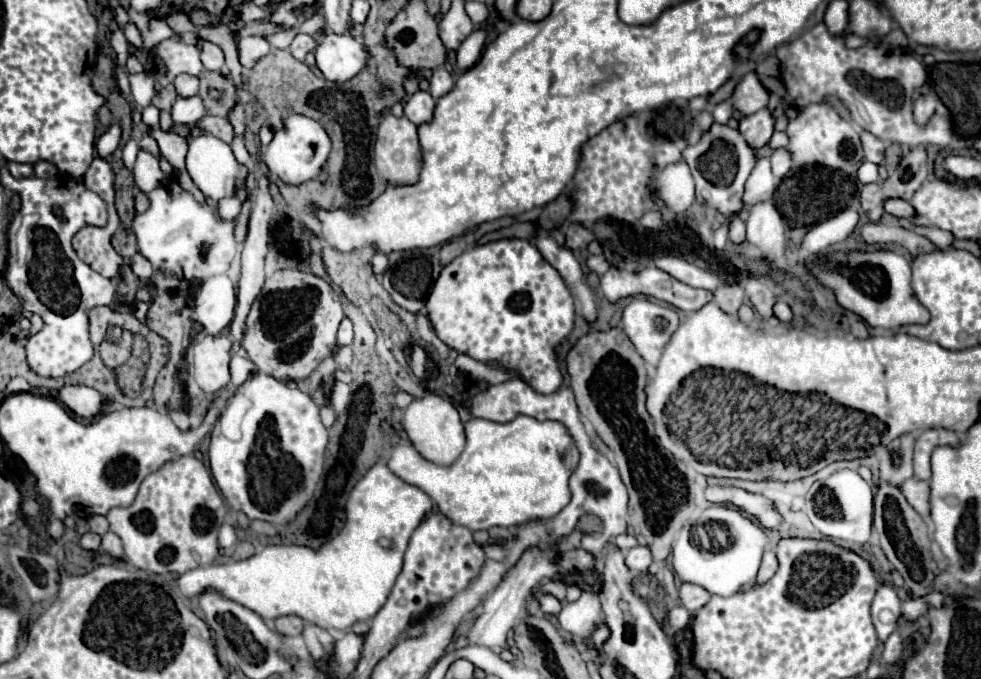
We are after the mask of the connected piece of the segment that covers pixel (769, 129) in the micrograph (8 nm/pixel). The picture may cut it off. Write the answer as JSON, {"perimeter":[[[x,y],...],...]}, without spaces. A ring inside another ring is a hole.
{"perimeter":[[[771,108],[763,112],[755,112],[753,116],[743,116],[739,122],[739,132],[745,136],[751,148],[763,148],[773,136],[775,120],[771,116]]]}

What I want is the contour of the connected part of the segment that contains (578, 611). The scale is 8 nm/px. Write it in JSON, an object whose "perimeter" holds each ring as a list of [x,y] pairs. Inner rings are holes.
{"perimeter":[[[583,592],[577,602],[563,606],[559,614],[561,626],[579,638],[589,638],[595,624],[601,622],[601,602],[593,592]]]}

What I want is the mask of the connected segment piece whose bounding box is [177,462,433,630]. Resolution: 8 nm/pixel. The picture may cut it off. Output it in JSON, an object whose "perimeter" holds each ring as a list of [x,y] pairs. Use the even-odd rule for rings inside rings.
{"perimeter":[[[377,462],[351,490],[345,512],[345,528],[341,532],[321,544],[319,548],[309,546],[265,546],[261,552],[253,554],[247,560],[237,562],[225,562],[225,564],[211,564],[211,566],[199,566],[193,568],[177,578],[177,586],[181,594],[191,600],[199,594],[213,590],[227,600],[233,600],[255,614],[259,614],[265,622],[273,622],[279,616],[295,614],[303,618],[305,622],[317,624],[321,628],[335,628],[335,630],[347,630],[357,620],[369,620],[373,618],[385,604],[399,572],[403,566],[403,554],[407,550],[409,538],[413,530],[421,524],[421,520],[433,510],[431,498],[421,492],[417,486],[409,486],[407,482],[399,480],[393,472],[389,472],[385,462]]]}

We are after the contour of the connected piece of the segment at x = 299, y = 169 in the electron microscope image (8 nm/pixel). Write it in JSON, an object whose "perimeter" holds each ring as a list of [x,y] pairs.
{"perimeter":[[[291,114],[285,120],[285,126],[273,134],[273,140],[267,146],[263,160],[271,174],[281,178],[285,184],[299,186],[321,174],[321,170],[329,158],[329,152],[331,152],[331,140],[329,140],[325,128],[313,118],[307,118],[303,114]]]}

